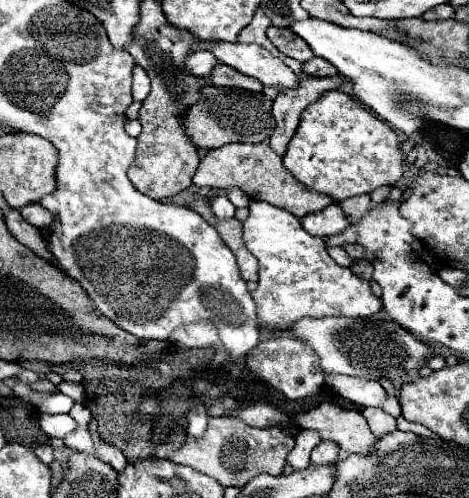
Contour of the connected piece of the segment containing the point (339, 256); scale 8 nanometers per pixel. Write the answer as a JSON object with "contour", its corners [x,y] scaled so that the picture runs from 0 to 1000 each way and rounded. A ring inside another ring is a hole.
{"contour":[[[725,494],[719,496],[699,496],[697,504],[704,516],[729,536],[746,536],[753,522],[744,516],[738,504]]]}

